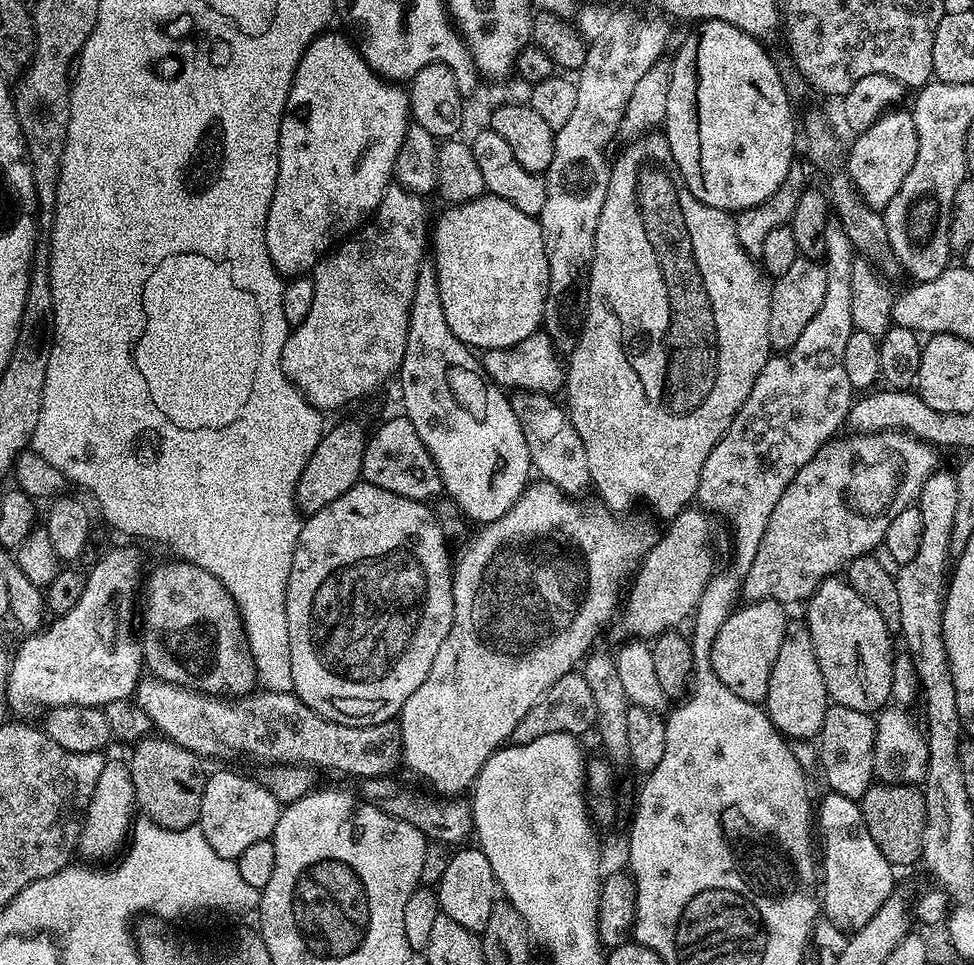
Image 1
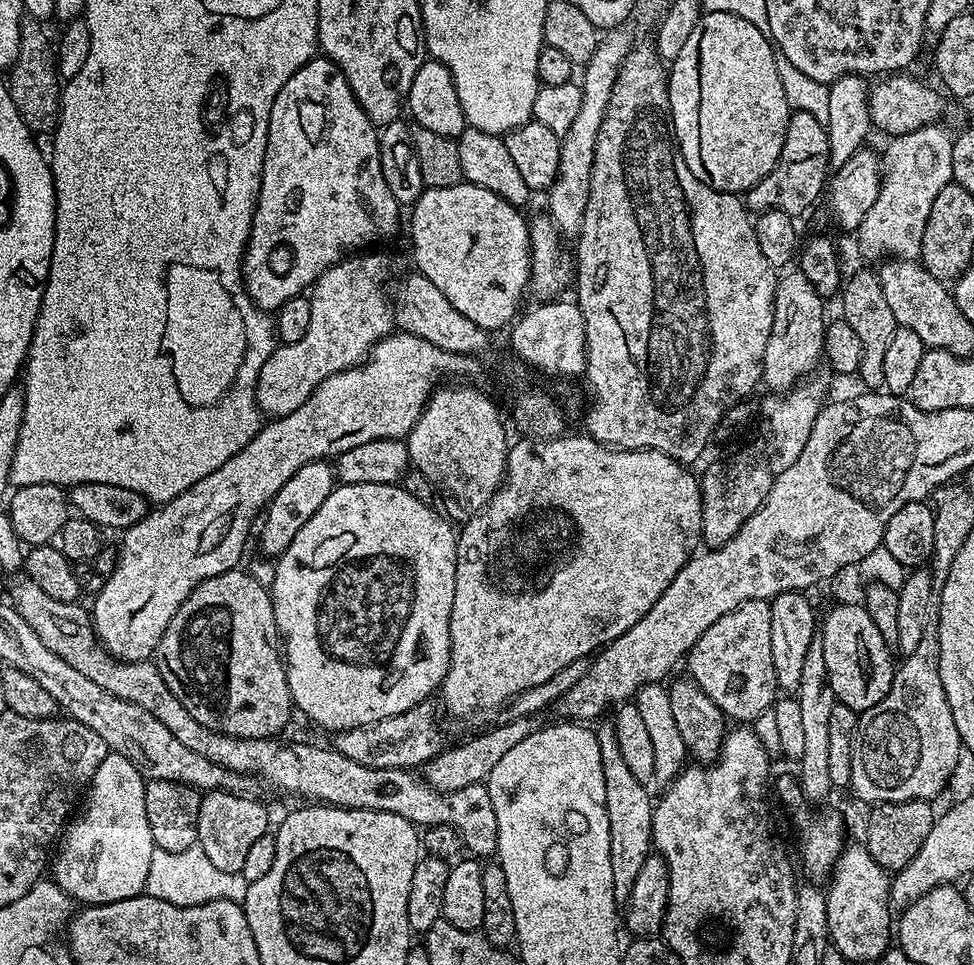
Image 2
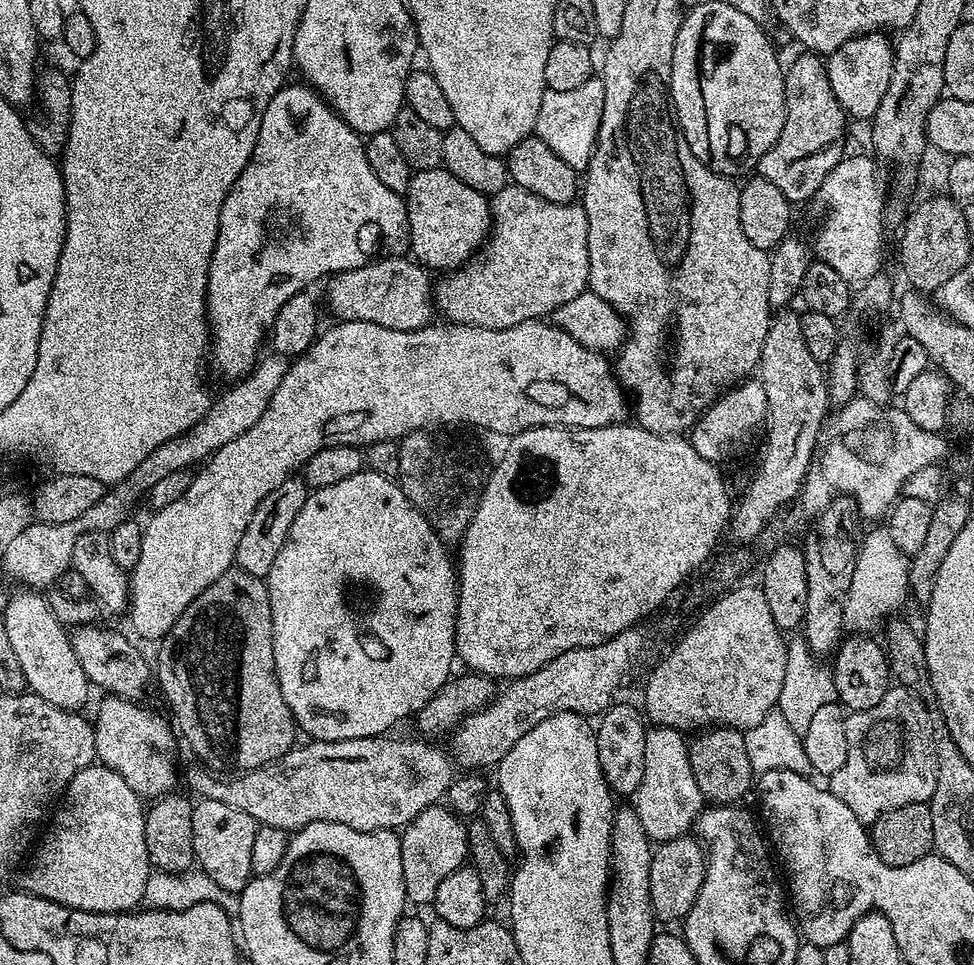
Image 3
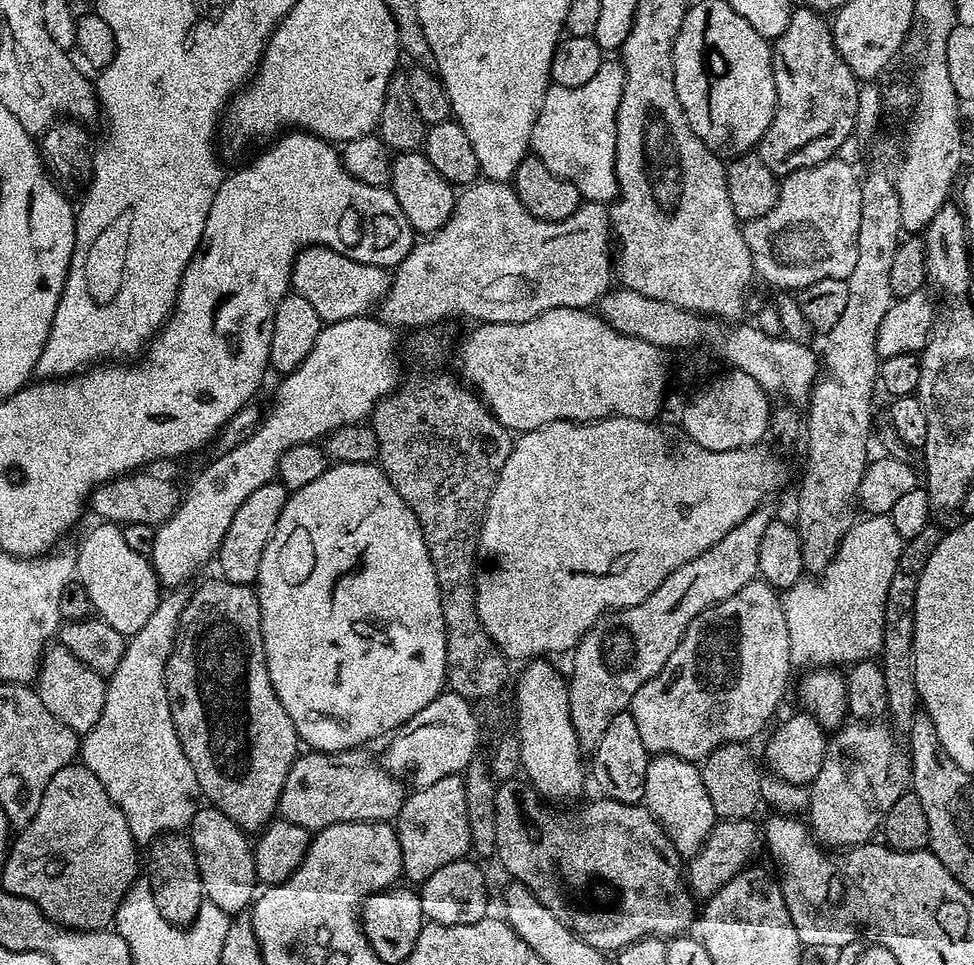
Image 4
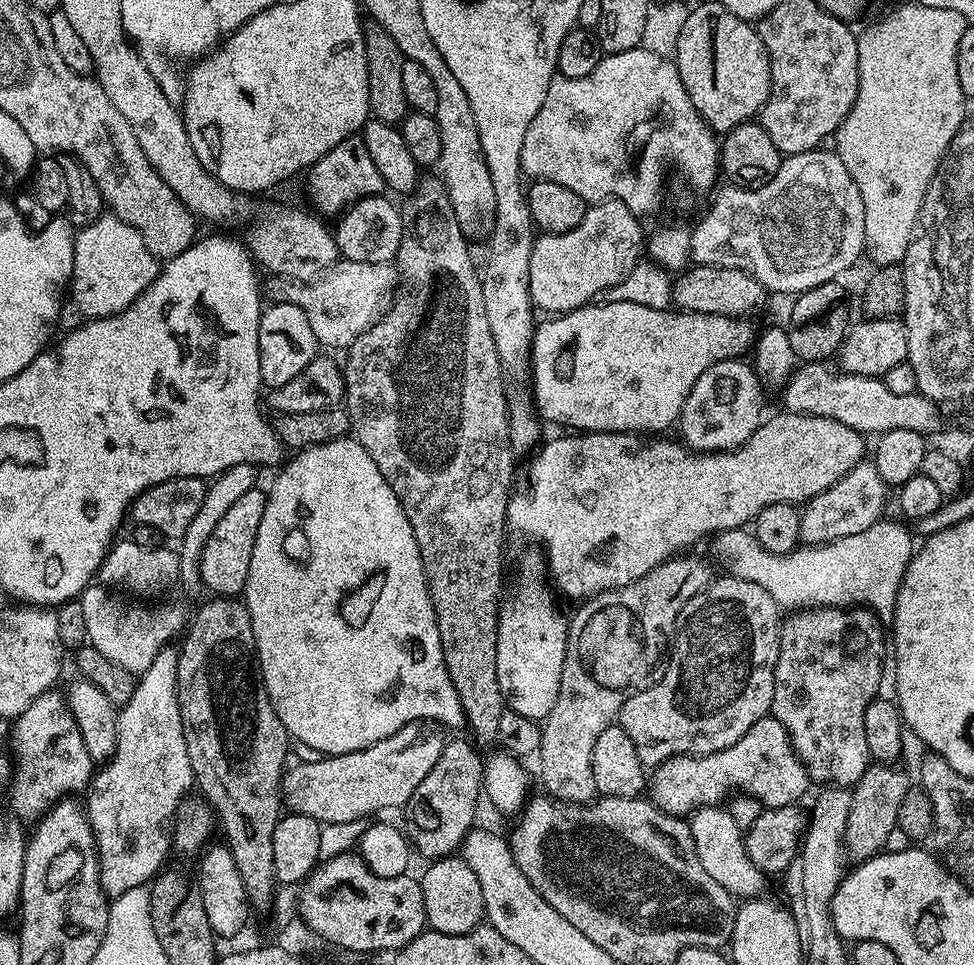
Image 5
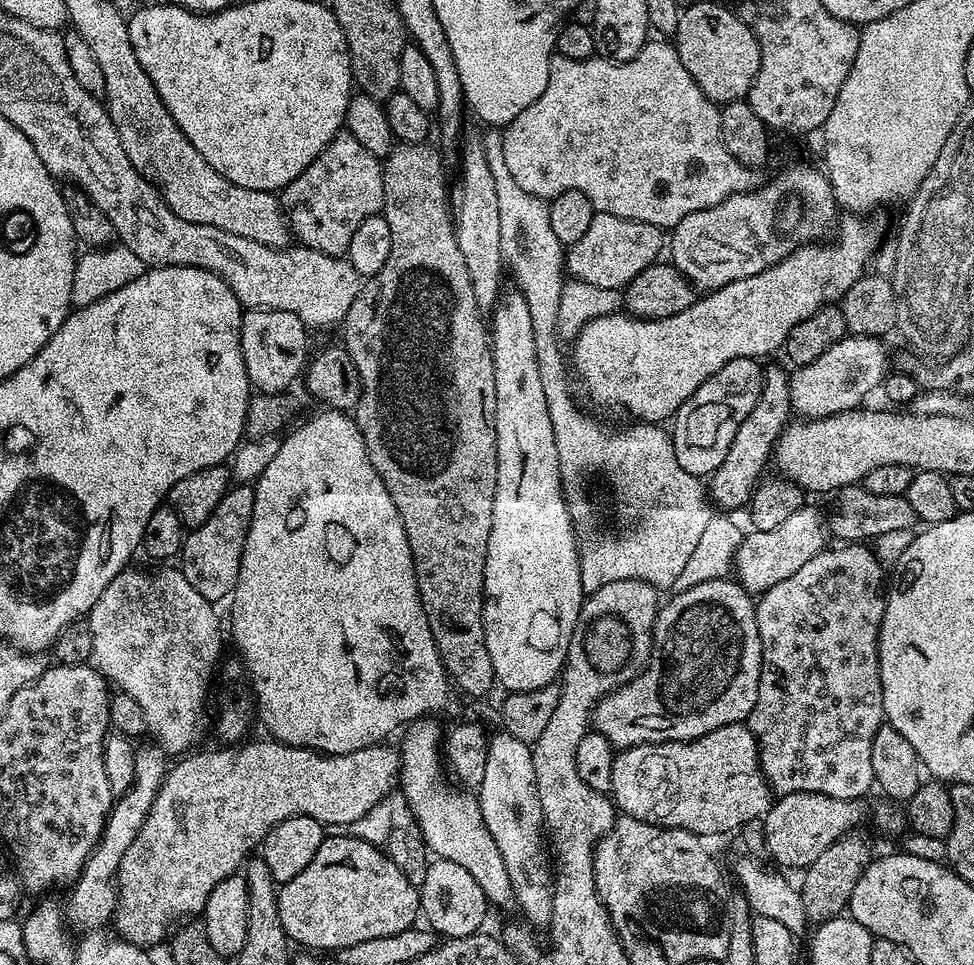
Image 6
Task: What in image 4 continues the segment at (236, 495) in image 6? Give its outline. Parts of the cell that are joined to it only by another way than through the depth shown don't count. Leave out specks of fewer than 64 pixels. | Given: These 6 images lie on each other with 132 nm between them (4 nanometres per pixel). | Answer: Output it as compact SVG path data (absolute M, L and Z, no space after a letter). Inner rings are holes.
M273 482L266 486L258 486L242 506L238 506L230 530L226 530L226 538L222 538L222 546L216 553L215 563L220 563L219 575L235 584L255 585L258 578L258 566L262 566L262 552L266 550L266 542L274 534L274 526L278 522L278 514L286 506L290 492L283 484Z

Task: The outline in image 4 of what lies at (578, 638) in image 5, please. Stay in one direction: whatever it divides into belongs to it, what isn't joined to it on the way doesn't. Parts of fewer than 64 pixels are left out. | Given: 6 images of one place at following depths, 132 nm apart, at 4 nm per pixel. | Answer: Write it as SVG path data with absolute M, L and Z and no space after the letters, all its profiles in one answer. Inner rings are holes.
M768 506L757 508L754 514L750 514L750 518L746 518L746 522L734 526L734 530L730 530L730 534L726 534L726 538L722 538L722 542L714 542L714 546L710 546L710 550L706 550L702 554L698 554L698 558L686 562L686 566L678 566L678 570L674 570L670 574L670 578L666 578L666 582L662 582L662 586L658 586L658 590L654 590L654 594L650 594L650 598L646 598L646 602L638 602L638 606L609 611L601 616L596 625L576 643L570 656L572 677L569 675L566 683L570 702L570 722L574 722L574 734L578 738L581 749L591 750L598 746L598 742L602 738L606 726L610 726L614 714L625 711L631 705L634 694L638 694L638 690L642 686L646 686L646 682L650 682L650 678L658 675L662 666L666 666L666 662L670 658L670 654L674 654L674 646L678 646L686 626L690 626L690 622L694 618L698 618L698 614L702 614L702 610L730 598L730 594L738 594L738 590L742 590L742 586L757 579L758 546L762 542L763 531L766 530L766 526L770 526L772 519L774 519L774 512L771 512Z

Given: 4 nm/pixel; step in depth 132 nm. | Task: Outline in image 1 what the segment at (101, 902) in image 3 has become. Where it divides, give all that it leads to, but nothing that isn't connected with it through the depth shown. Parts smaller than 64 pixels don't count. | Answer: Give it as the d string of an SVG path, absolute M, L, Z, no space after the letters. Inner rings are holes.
M105 759L102 774L98 774L98 786L94 786L90 806L84 813L78 845L79 855L84 855L88 860L108 860L116 851L119 853L125 847L134 828L134 817L137 812L131 767L125 761L123 764L120 760Z

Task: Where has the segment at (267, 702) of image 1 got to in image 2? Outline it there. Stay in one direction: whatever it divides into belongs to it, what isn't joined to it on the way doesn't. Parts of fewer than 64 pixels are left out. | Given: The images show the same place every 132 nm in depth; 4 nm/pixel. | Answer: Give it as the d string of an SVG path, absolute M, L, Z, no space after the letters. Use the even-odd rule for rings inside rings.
M428 702L419 704L402 714L394 714L390 718L382 718L378 722L367 724L364 728L337 731L334 747L337 752L362 766L419 769L429 760L433 760L446 744L443 734L440 733L440 724L436 721L436 712L430 705Z

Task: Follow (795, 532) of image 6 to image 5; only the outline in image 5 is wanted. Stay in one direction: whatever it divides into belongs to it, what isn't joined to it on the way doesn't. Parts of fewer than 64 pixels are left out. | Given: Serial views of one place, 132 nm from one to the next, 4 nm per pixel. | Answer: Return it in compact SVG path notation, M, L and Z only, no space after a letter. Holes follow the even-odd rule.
M858 463L854 466L854 470L850 470L850 474L846 474L841 480L834 482L834 486L830 486L830 490L822 490L822 494L818 494L803 505L800 513L800 539L805 545L815 546L829 544L838 538L846 538L846 534L859 534L862 530L870 530L870 526L874 526L885 515L884 507L887 504L890 504L890 486L880 477L875 464Z

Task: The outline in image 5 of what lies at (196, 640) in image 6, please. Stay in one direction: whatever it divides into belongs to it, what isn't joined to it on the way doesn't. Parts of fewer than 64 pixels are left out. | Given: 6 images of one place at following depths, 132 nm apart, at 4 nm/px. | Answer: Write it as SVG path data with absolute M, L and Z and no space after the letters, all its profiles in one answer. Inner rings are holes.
M96 582L89 584L78 597L86 616L87 643L94 645L101 654L106 654L106 658L110 658L110 662L118 662L118 666L126 666L126 670L139 674L148 669L150 662L154 662L154 658L163 648L169 647L185 631L186 616L184 620L184 608L180 604L156 604L160 602L127 604L124 600L127 599L113 594Z

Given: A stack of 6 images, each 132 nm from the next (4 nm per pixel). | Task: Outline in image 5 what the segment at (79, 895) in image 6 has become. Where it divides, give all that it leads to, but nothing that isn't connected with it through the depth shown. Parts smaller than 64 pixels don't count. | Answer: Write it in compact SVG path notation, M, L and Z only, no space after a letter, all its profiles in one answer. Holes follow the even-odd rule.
M175 647L163 648L147 670L139 673L134 694L130 702L119 709L118 738L116 752L95 773L87 789L86 811L92 833L96 839L96 853L100 859L100 884L104 895L111 898L126 894L126 890L145 887L156 873L165 867L164 859L170 852L170 829L176 814L193 791L194 777L190 766L190 754L186 754L186 738L182 734L182 714L178 710L178 674L179 651Z

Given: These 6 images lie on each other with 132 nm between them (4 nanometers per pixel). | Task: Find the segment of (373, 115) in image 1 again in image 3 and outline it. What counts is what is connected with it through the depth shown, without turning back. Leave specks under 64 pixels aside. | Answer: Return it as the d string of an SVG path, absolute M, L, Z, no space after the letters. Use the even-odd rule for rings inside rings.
M289 83L279 88L270 98L266 110L262 114L262 122L258 126L258 142L254 146L254 154L246 162L246 170L238 174L234 186L226 194L222 202L222 214L218 218L218 238L212 251L212 261L208 267L208 311L206 319L210 325L210 360L216 363L216 368L224 376L243 378L256 367L261 359L260 343L265 343L271 333L274 318L278 318L278 310L294 298L294 294L311 289L315 280L323 281L338 272L354 270L375 260L382 260L389 256L404 256L409 251L408 243L408 205L404 196L394 194L394 190L382 186L382 181L370 170L370 162L366 162L365 141L359 132L344 121L324 100L315 88L307 83Z

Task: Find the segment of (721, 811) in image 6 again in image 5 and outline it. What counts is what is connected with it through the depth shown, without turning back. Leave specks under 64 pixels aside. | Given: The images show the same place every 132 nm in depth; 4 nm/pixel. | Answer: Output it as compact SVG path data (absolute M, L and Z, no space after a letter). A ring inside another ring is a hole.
M763 716L734 746L705 756L671 756L650 772L650 799L671 816L687 817L698 808L723 805L733 794L753 796L765 808L796 804L808 792L808 772L802 766L786 730L775 716Z

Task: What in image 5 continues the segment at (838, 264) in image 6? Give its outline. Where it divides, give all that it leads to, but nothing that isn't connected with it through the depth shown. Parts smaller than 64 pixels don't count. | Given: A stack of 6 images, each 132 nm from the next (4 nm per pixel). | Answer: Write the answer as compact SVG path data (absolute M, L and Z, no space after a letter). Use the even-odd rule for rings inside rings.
M589 302L582 308L576 308L573 312L561 312L559 314L553 315L551 318L545 319L545 322L537 323L536 333L532 339L532 362L530 365L530 377L532 376L532 388L530 387L530 399L534 405L535 411L538 413L539 419L541 421L547 422L549 420L552 424L565 424L565 429L568 430L579 430L580 432L630 432L633 434L660 434L663 428L668 428L677 423L680 419L680 411L684 409L684 403L686 398L690 394L690 390L694 386L694 382L698 382L698 378L702 378L702 374L706 370L710 370L710 366L714 366L718 362L723 360L734 360L743 357L744 351L751 349L754 344L754 331L748 325L749 321L747 319L738 316L719 316L718 314L698 314L697 312L682 312L679 310L669 310L669 309L650 309L649 306L638 305L635 302L610 302L609 304L603 302Z

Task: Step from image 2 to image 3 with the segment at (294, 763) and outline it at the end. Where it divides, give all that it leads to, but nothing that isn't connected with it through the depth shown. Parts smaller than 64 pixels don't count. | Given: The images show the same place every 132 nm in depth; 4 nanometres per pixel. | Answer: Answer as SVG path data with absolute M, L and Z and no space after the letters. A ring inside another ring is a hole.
M89 626L75 629L70 639L74 646L74 654L78 654L78 662L82 662L82 670L86 670L89 685L105 688L105 693L121 696L123 700L143 701L148 692L148 683L154 680L154 668L126 637L120 632L105 626Z

